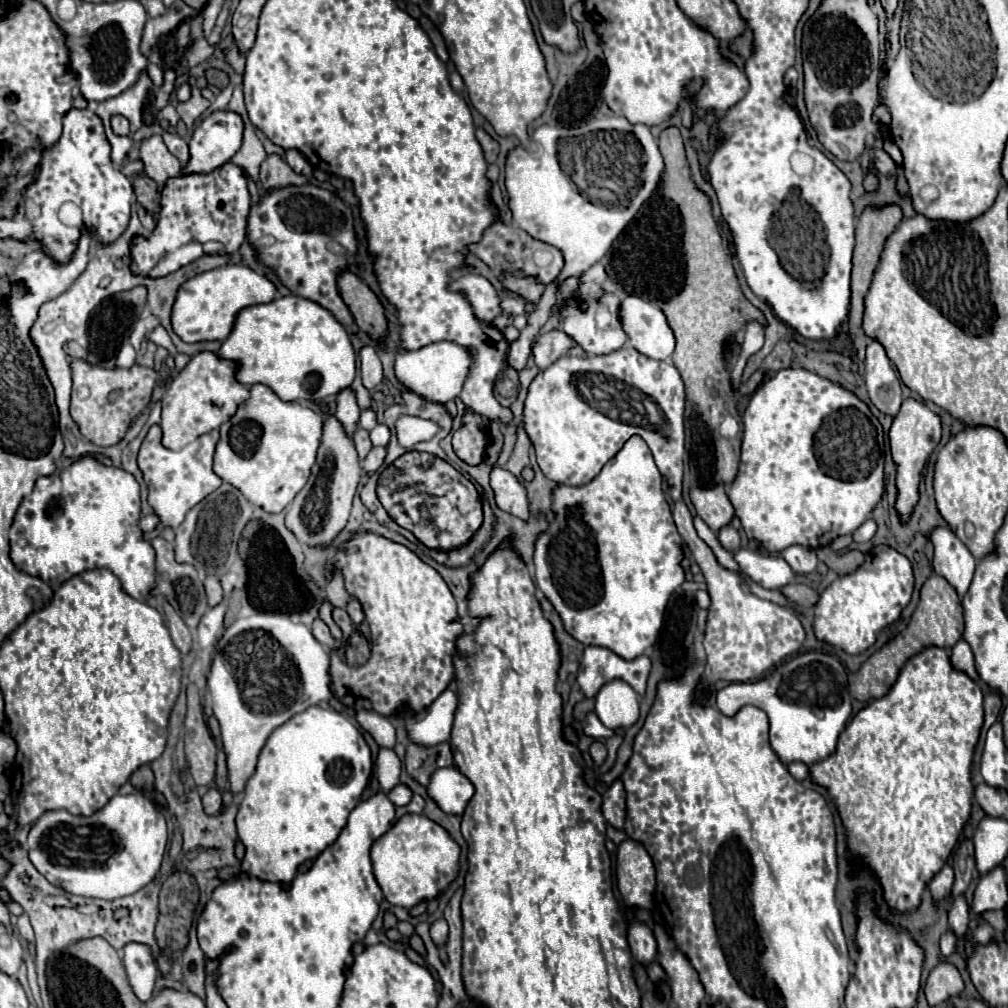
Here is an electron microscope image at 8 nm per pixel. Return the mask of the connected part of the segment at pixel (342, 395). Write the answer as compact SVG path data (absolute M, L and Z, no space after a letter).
M345 388L345 392L339 392L335 396L335 402L337 402L337 410L335 410L337 420L343 422L347 434L353 436L353 432L357 428L357 422L359 422L359 414L361 414L353 388Z

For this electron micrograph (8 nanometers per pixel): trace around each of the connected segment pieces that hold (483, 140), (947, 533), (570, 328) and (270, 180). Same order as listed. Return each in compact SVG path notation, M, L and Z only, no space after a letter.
M477 128L475 136L477 136L477 140L479 140L481 148L483 148L483 154L485 154L487 164L493 164L497 160L497 154L499 154L499 144L483 128Z
M943 526L933 528L929 538L935 546L935 556L933 556L935 572L943 576L963 598L975 572L975 558L949 528Z
M605 292L597 302L591 302L589 308L583 312L577 302L569 302L563 308L563 320L561 320L563 332L567 332L587 354L609 354L613 350L619 350L625 346L627 336L619 322L619 298L611 292Z
M269 154L261 168L259 168L259 180L263 188L279 188L279 186L291 186L291 184L305 184L305 176L297 174L291 170L291 166L279 156L279 154Z

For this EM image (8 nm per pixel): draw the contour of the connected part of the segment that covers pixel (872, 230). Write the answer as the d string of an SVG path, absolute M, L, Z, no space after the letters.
M887 206L883 210L867 208L857 222L857 240L855 240L855 250L853 250L853 272L851 272L851 304L849 304L849 320L847 320L849 334L853 334L861 328L863 310L865 310L865 306L863 306L865 294L871 286L871 278L873 278L873 272L879 264L879 256L881 256L881 250L885 246L885 240L893 234L893 230L899 222L901 222L899 206Z

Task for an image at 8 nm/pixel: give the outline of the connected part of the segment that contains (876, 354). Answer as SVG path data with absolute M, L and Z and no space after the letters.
M869 340L865 358L865 382L871 402L885 414L895 416L903 402L901 382L891 368L885 348L877 340Z

